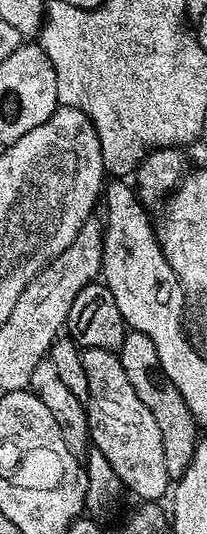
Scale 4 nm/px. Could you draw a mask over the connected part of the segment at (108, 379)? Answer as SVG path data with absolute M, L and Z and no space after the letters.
M85 348L82 352L82 366L86 370L89 382L88 434L95 451L106 454L106 462L114 466L114 474L118 474L121 485L137 496L136 500L160 502L169 495L170 481L166 474L166 457L162 455L162 433L158 431L158 422L154 422L154 414L142 406L138 394L134 394L134 386L130 386L130 378L126 378L126 370L122 370L122 362L115 352Z

